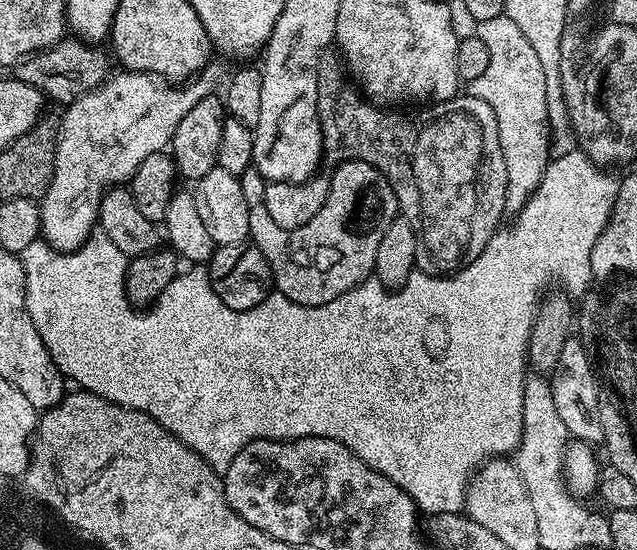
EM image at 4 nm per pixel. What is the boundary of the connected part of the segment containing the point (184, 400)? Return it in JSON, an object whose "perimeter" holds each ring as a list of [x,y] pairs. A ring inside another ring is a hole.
{"perimeter":[[[581,148],[573,149],[559,158],[558,155],[551,157],[536,192],[513,215],[514,223],[507,230],[506,227],[497,230],[488,240],[484,252],[480,252],[480,256],[476,256],[470,266],[457,270],[455,274],[443,276],[415,272],[397,288],[388,288],[379,278],[371,276],[356,288],[344,292],[344,296],[336,296],[336,300],[328,300],[328,304],[319,306],[296,304],[284,295],[272,292],[260,304],[256,304],[256,308],[233,310],[224,305],[220,296],[216,296],[210,283],[209,269],[205,265],[194,264],[186,268],[190,270],[183,269],[177,274],[168,288],[164,288],[164,292],[160,292],[160,296],[148,308],[136,308],[126,294],[128,255],[120,252],[120,248],[116,248],[116,244],[112,244],[106,234],[95,232],[75,250],[53,250],[45,240],[28,244],[28,248],[22,250],[20,257],[26,277],[28,316],[32,316],[32,324],[36,324],[36,332],[40,332],[63,378],[73,385],[75,382],[78,385],[75,387],[81,388],[85,393],[95,394],[129,410],[144,412],[169,434],[192,448],[192,452],[200,455],[213,470],[225,472],[236,454],[252,441],[270,439],[289,442],[290,439],[324,437],[346,445],[364,464],[398,485],[411,497],[423,515],[457,514],[466,505],[466,488],[478,469],[489,459],[513,455],[522,439],[530,333],[544,295],[553,287],[550,285],[554,281],[563,282],[566,285],[565,293],[570,296],[581,296],[590,289],[592,250],[612,216],[620,182],[617,177],[614,179],[610,175],[609,169],[593,162]]]}

